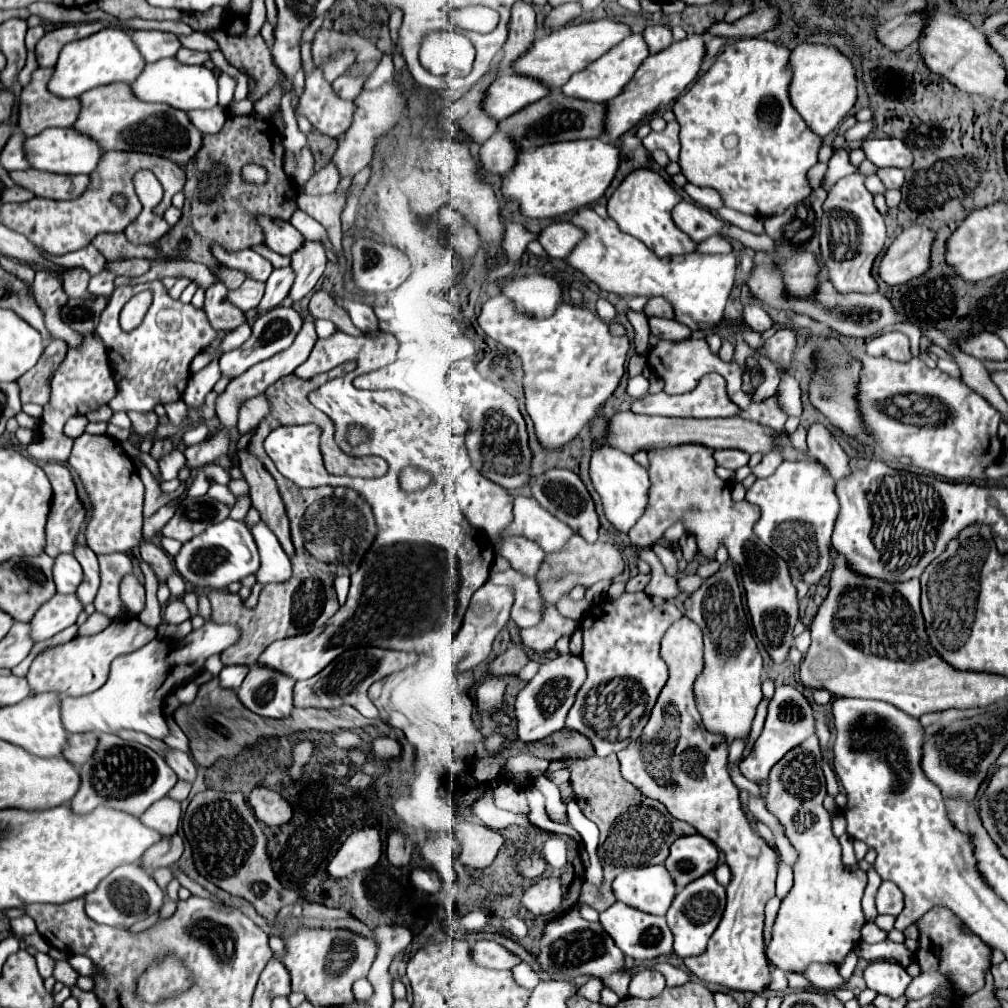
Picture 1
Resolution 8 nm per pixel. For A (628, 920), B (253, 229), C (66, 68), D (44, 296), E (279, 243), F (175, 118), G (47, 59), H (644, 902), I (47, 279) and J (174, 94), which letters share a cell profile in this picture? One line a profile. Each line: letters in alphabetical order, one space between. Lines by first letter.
A
B
C
D I
E
F
G
H
J

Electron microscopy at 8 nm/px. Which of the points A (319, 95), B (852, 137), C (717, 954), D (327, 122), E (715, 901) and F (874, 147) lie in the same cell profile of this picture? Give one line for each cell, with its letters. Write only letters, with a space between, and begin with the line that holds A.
A D
B
C
E
F

